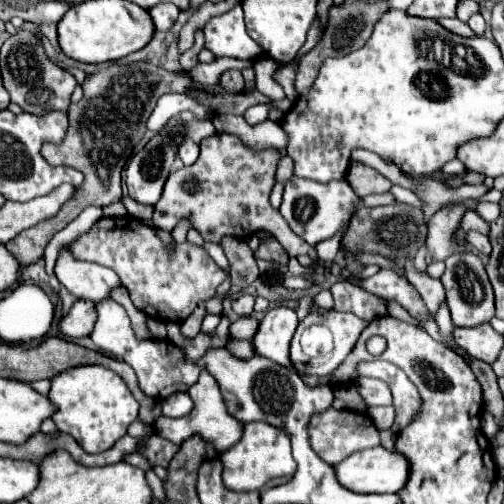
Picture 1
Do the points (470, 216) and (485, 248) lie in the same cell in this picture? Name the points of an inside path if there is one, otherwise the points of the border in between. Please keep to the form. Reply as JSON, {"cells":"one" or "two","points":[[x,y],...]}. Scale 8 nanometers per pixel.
{"cells":"two","points":[[464,235],[466,233],[469,233],[470,231],[480,232],[481,234],[488,235]]}

